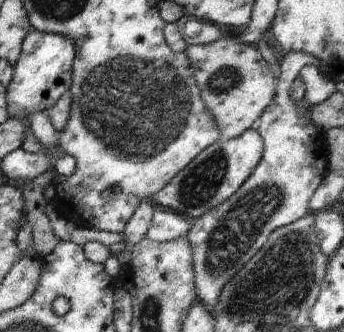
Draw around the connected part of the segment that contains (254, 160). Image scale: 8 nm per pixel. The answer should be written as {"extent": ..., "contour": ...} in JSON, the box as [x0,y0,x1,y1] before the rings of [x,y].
{"extent":[151,128,263,219],"contour":[[[250,128],[234,139],[218,140],[201,151],[178,175],[151,198],[162,207],[174,209],[183,217],[200,219],[204,213],[230,199],[262,161],[263,139]]]}

